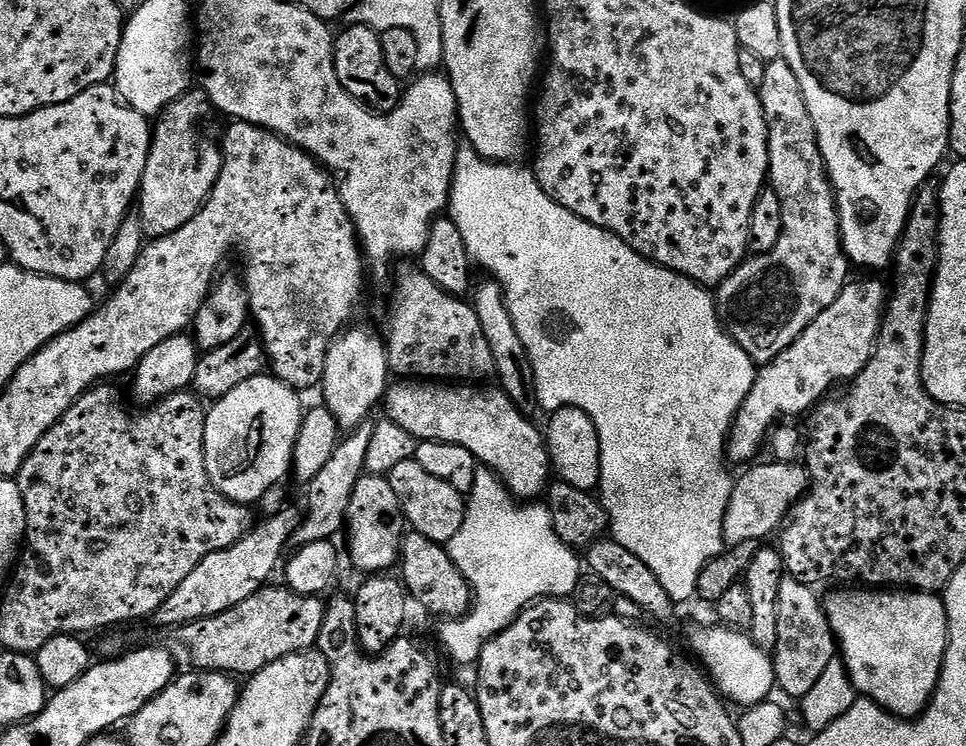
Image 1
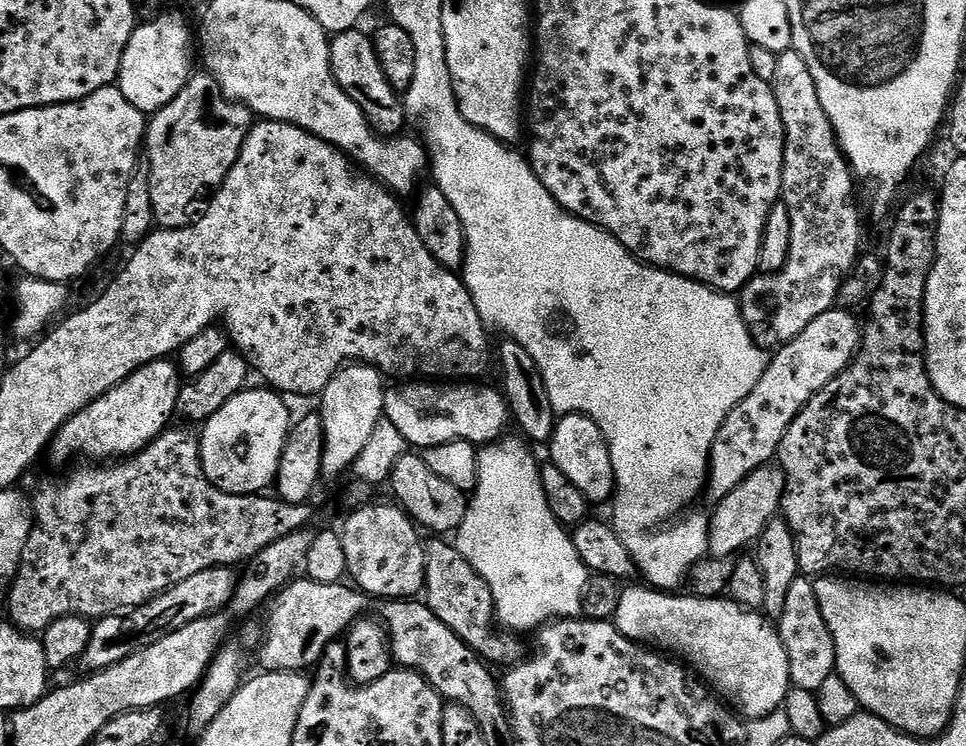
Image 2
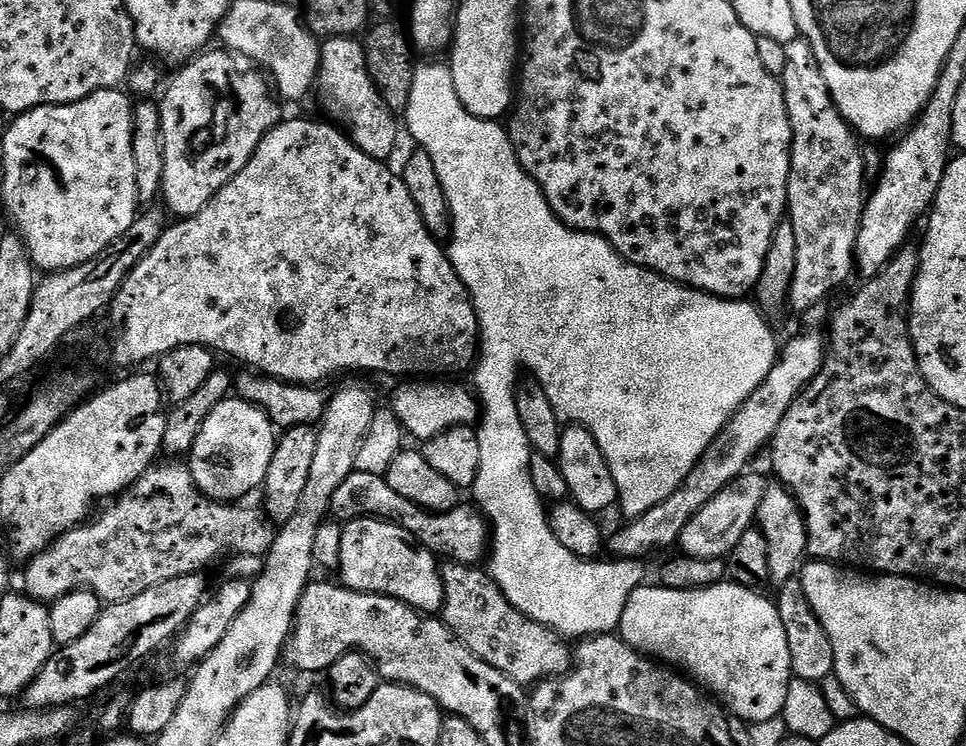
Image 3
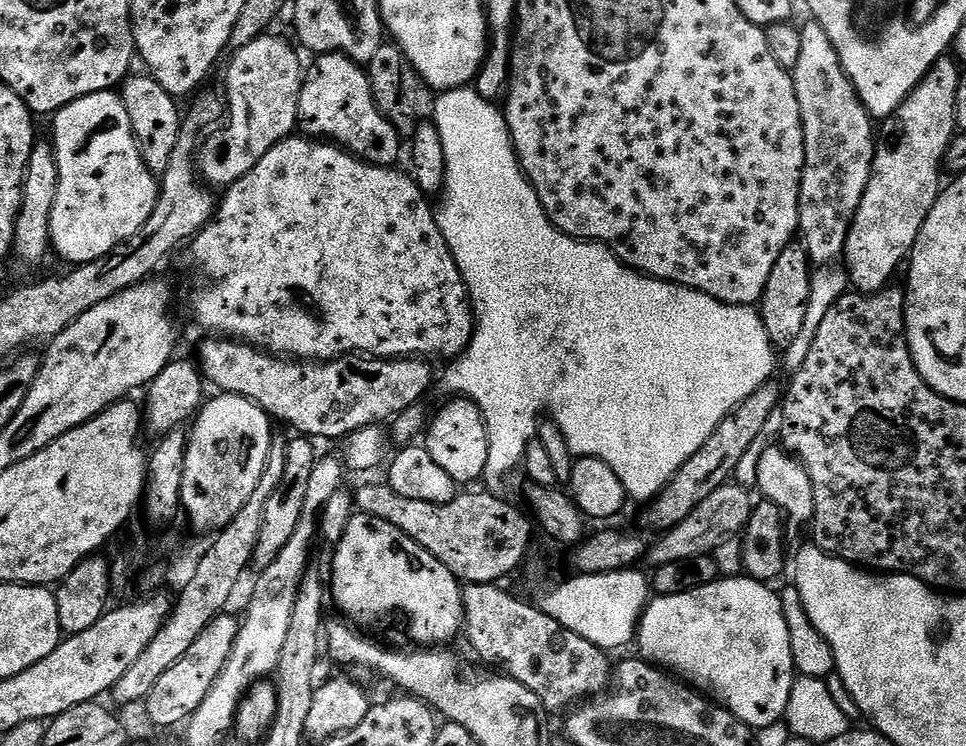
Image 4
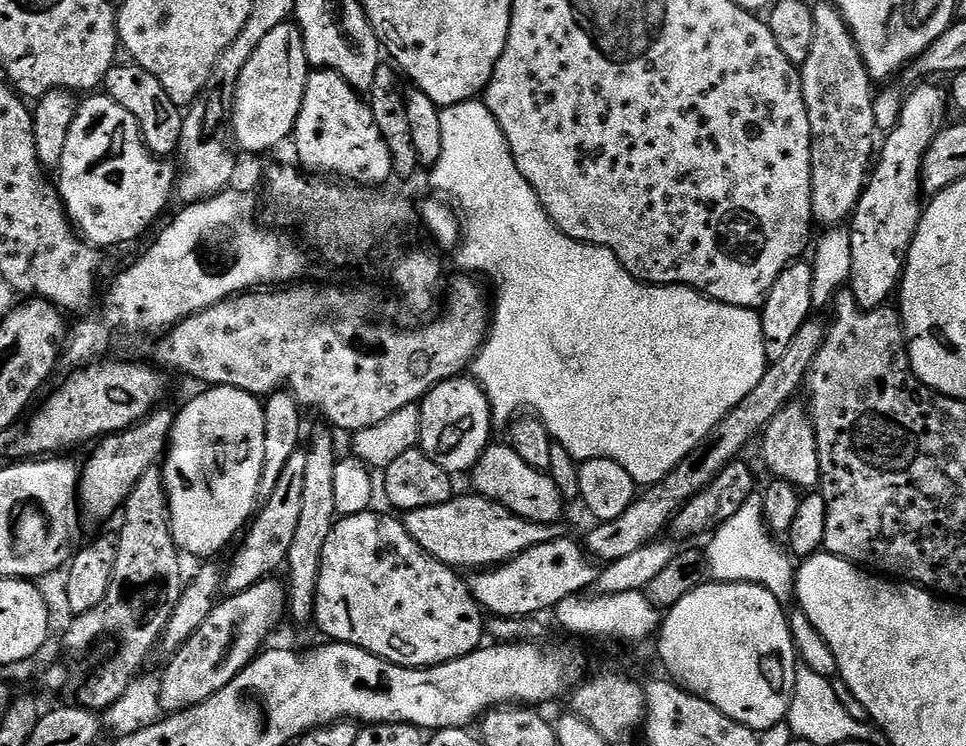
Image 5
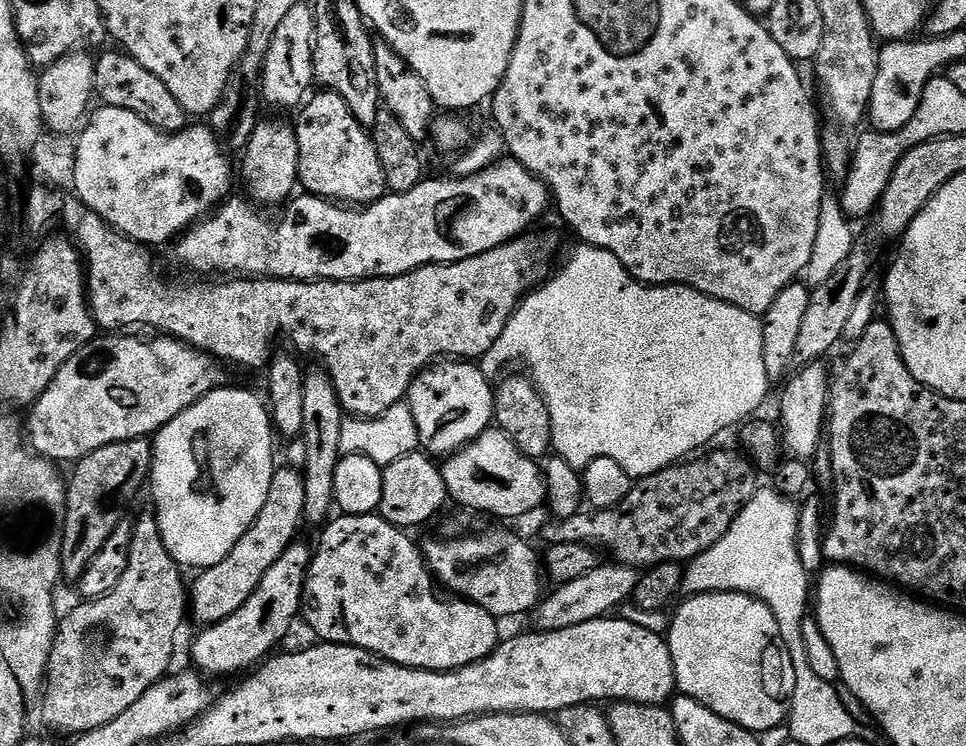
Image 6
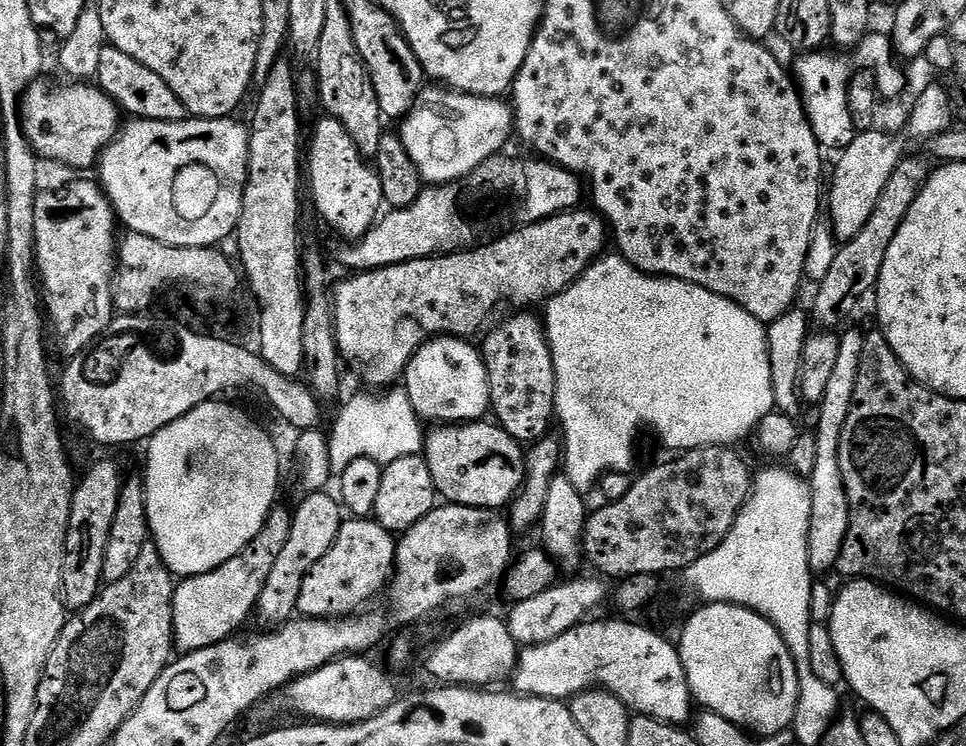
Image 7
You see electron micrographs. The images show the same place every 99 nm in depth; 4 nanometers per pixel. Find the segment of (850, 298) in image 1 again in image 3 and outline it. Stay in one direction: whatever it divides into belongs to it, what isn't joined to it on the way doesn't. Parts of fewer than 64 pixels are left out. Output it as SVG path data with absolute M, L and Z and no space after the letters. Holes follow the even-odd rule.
M804 332L801 336L794 337L785 348L783 345L782 355L770 370L770 374L766 374L762 386L758 386L758 390L754 390L754 394L750 394L750 398L746 398L746 402L734 413L732 419L728 421L728 425L717 434L714 442L694 466L694 470L690 470L686 483L678 490L674 490L674 494L670 494L670 498L666 498L661 504L654 504L645 508L642 515L629 519L625 528L618 529L613 536L611 533L606 540L607 551L609 553L612 551L616 560L639 560L644 562L648 560L647 556L656 556L659 552L666 551L667 548L675 549L680 543L682 530L686 530L690 518L694 518L694 514L698 514L698 510L702 510L702 506L706 506L706 502L710 502L710 498L714 498L714 494L726 490L726 486L730 486L730 482L734 482L749 471L751 464L748 463L763 448L765 451L771 445L772 437L775 436L782 418L786 418L786 410L790 410L790 406L794 406L794 402L800 396L802 389L810 382L814 382L814 378L822 370L824 358L827 354L828 344L825 337L823 340L816 332Z

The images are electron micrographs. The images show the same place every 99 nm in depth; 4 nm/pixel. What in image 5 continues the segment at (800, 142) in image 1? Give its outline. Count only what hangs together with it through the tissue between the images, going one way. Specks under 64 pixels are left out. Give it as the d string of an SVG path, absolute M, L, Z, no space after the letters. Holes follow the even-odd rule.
M831 2L811 5L812 17L814 18L814 40L810 42L810 54L806 57L806 62L799 65L800 81L802 82L802 98L806 102L806 118L810 118L810 206L812 207L812 218L817 225L824 224L825 229L843 225L851 217L852 211L856 209L858 198L864 193L864 186L868 183L870 169L874 164L874 153L878 148L878 136L876 140L876 104L872 101L872 87L874 81L868 74L868 68L864 65L862 54L852 37L852 31L846 26L842 14Z

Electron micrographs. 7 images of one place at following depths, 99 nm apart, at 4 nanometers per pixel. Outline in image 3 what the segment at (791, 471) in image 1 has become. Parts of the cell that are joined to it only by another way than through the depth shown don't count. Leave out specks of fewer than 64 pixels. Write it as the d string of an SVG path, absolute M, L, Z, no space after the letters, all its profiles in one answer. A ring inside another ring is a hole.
M749 470L744 475L730 482L726 490L714 494L694 518L682 530L680 535L679 551L690 558L714 558L715 560L727 557L741 541L747 530L756 524L758 506L762 506L762 498L766 494L769 481L763 480L755 470Z

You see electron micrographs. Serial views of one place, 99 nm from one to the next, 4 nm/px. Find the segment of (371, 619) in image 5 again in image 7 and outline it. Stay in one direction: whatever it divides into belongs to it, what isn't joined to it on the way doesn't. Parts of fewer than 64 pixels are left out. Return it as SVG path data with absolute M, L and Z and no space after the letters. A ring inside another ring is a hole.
M348 518L338 530L338 538L334 538L334 546L326 550L322 562L306 574L306 582L302 582L302 594L298 594L297 613L309 620L327 620L335 617L344 604L344 595L348 588L360 588L360 596L364 600L372 600L389 587L396 566L397 537L377 524L372 518ZM476 616L460 624L445 640L440 640L428 656L428 672L444 686L492 686L495 680L511 677L518 645L508 633L508 625L496 616Z

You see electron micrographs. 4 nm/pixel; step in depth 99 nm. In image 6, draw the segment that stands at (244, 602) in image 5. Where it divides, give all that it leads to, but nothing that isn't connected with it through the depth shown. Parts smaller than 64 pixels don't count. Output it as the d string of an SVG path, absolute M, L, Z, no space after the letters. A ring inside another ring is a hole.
M303 542L289 546L282 558L266 570L266 578L258 582L258 590L246 598L246 606L242 606L242 610L234 610L230 618L222 618L222 622L199 629L200 633L192 644L192 660L205 677L247 673L273 651L271 648L275 644L287 638L292 623L301 615L300 599L304 593L304 579L308 577L308 568L312 564L312 553L313 549L307 548Z

